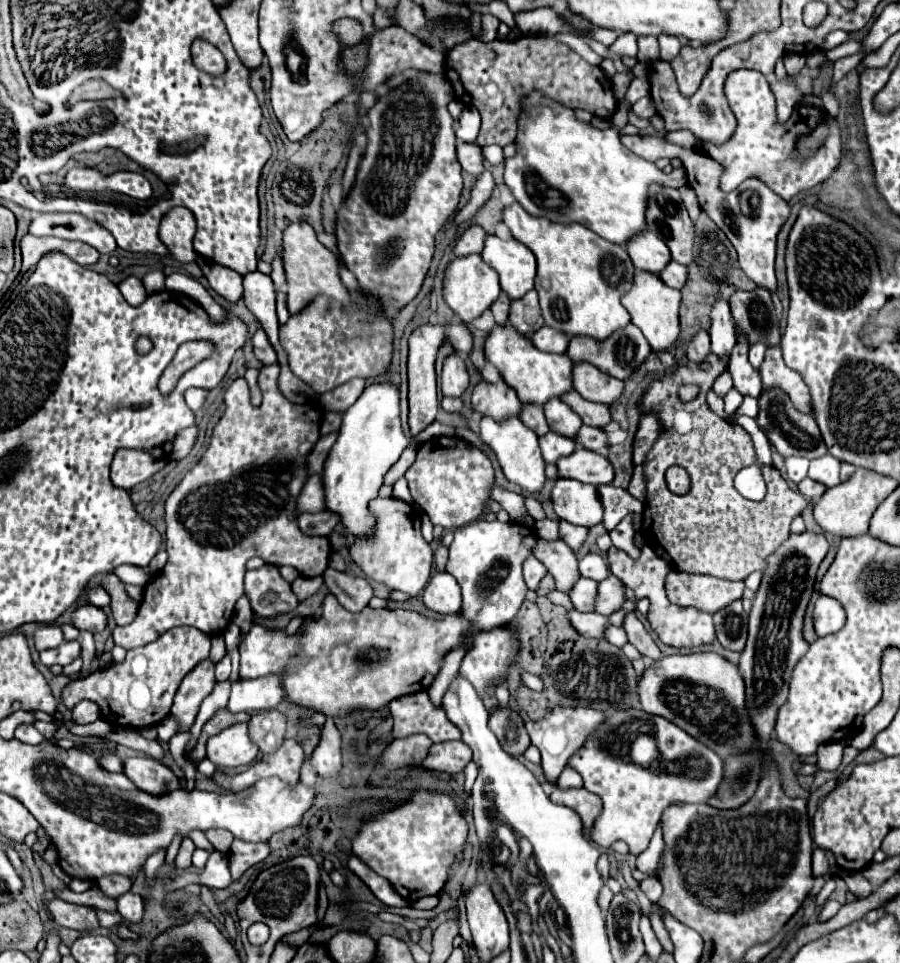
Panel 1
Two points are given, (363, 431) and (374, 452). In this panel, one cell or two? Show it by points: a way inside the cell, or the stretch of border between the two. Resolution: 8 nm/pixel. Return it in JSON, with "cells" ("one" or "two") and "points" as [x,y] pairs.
{"cells":"one","points":[[373,440]]}

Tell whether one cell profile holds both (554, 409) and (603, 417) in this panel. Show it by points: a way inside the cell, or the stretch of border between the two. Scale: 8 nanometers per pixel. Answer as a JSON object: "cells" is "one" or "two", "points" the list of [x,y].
{"cells":"two","points":[[561,399],[567,406],[570,406],[573,412],[576,412],[581,417],[584,425]]}

